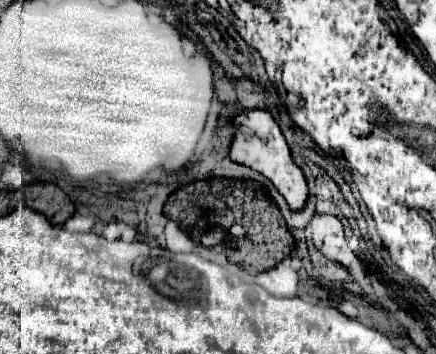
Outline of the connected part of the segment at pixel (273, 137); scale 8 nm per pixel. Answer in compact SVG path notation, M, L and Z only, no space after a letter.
M249 109L245 113L241 113L235 121L235 135L231 141L231 149L229 149L229 157L237 163L243 163L255 171L259 171L261 175L265 175L275 187L277 191L285 197L287 205L291 209L301 209L305 205L307 199L307 183L305 183L305 175L303 171L295 165L295 161L291 159L289 153L289 145L279 129L279 125L275 123L275 119L271 117L269 111L265 109Z

